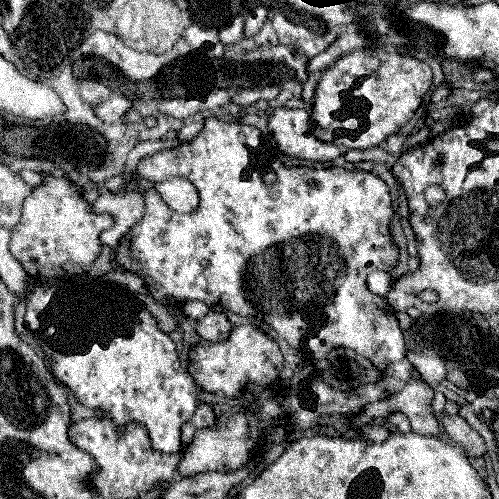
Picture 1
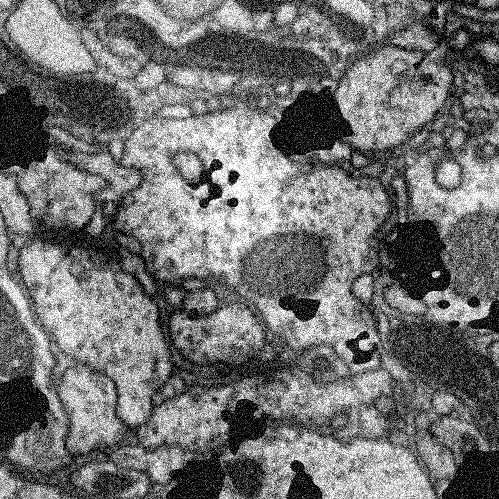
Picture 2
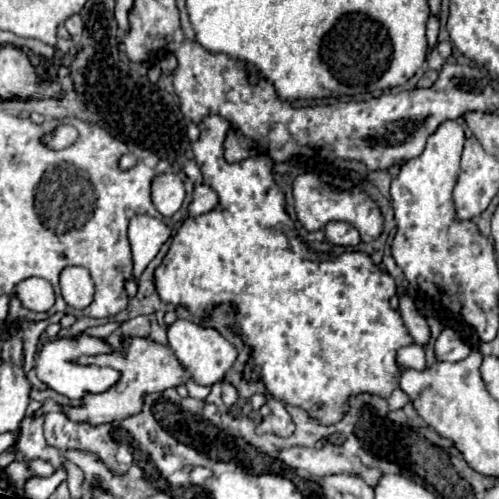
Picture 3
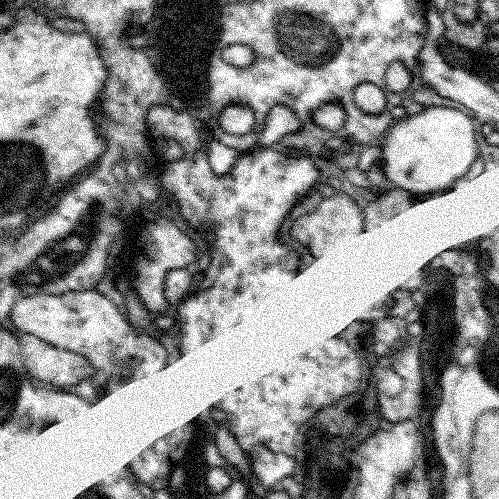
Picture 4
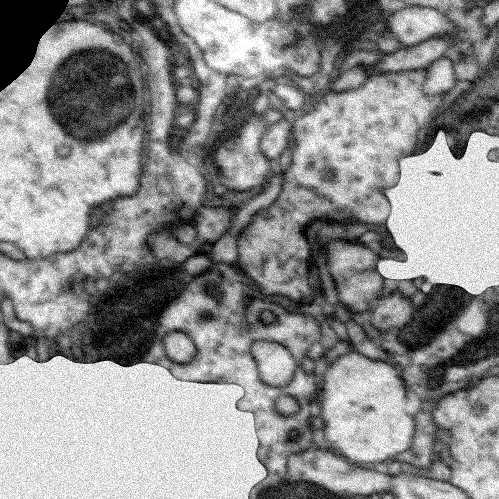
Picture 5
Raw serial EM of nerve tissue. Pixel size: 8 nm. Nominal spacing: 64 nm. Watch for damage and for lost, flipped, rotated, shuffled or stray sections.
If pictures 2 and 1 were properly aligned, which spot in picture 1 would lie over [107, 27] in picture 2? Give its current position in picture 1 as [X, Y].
[75, 72]

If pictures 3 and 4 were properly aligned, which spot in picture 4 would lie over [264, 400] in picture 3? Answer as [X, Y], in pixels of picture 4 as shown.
[378, 364]

